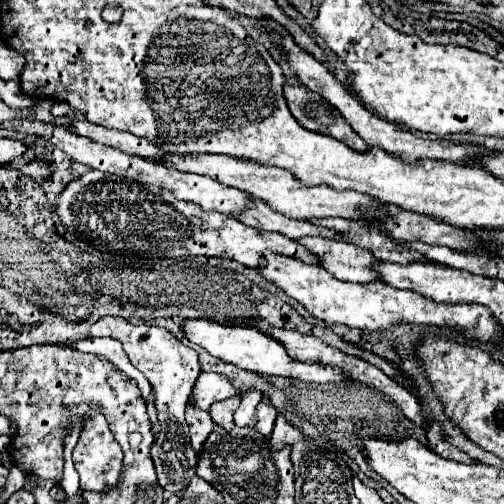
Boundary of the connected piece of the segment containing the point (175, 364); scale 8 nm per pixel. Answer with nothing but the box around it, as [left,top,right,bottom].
[89,315,201,493]

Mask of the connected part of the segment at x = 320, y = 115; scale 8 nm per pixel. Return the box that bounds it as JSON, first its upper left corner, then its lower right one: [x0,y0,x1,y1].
[285,85,367,153]

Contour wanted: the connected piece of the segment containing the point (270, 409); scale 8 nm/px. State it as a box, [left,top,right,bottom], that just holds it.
[257,397,277,437]

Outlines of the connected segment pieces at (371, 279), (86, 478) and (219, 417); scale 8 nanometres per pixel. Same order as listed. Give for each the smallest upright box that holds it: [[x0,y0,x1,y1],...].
[[299,237,381,283],[73,411,123,493],[209,395,241,431]]

